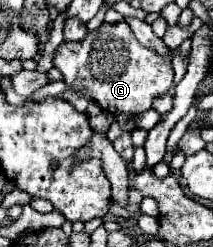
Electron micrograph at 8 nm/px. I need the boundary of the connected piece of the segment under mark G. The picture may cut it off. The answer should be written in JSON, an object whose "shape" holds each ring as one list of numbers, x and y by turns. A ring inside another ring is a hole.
{"shape":[[122,20,118,24,102,24,98,30,88,32,82,42,62,42,54,56,54,66,64,74,64,82,72,88,84,88,88,86,92,90,92,98,100,104,102,110,110,114,126,114,136,116,152,106,152,100,156,96,162,96,170,90,174,70,170,64,172,56,158,56,156,52,144,48,132,34,130,26]]}

